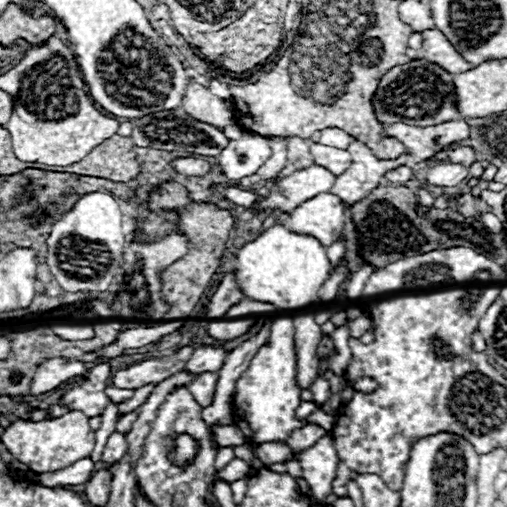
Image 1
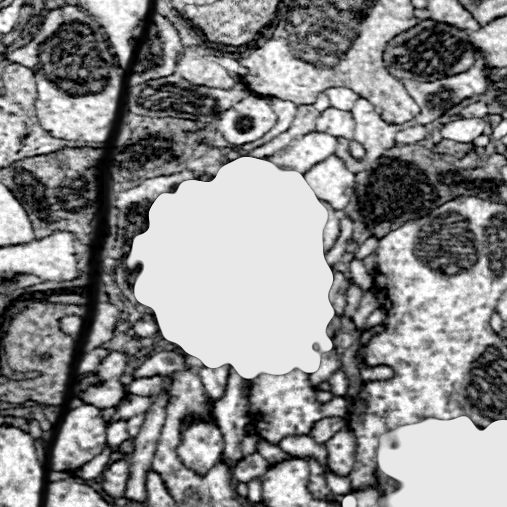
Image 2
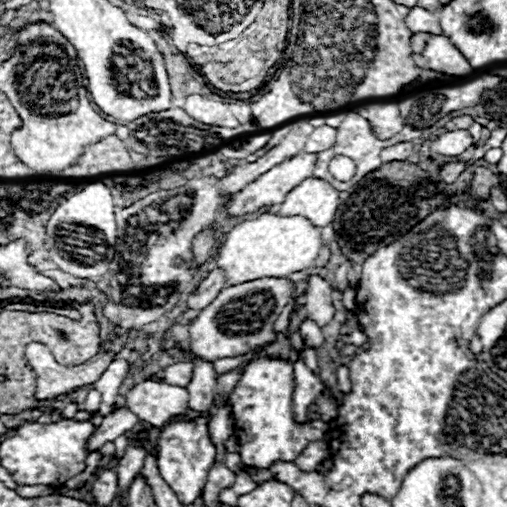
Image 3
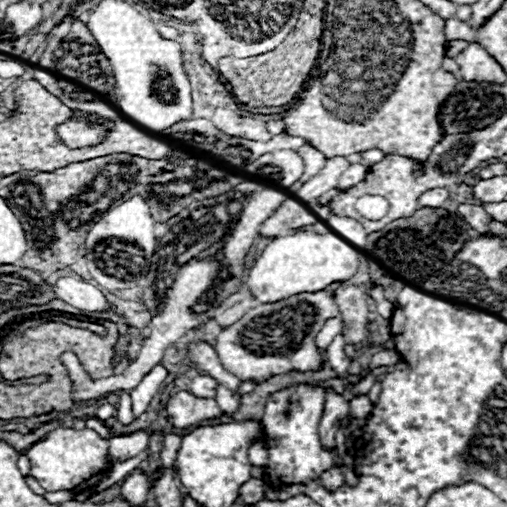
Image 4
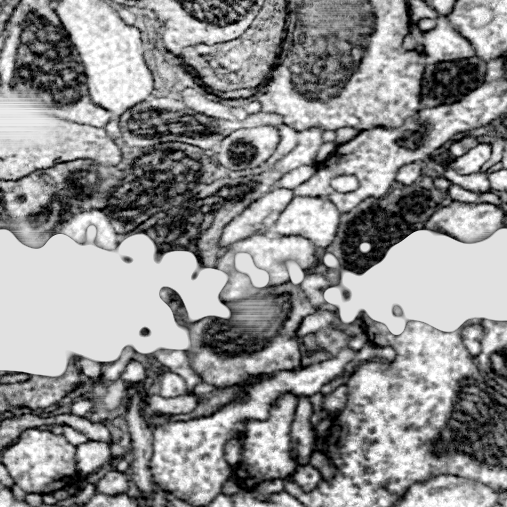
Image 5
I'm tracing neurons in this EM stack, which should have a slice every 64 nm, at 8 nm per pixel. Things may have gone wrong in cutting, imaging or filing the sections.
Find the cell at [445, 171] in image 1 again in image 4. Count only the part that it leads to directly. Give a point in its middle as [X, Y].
[495, 190]

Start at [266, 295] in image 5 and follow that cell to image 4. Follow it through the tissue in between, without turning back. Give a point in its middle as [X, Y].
[271, 339]

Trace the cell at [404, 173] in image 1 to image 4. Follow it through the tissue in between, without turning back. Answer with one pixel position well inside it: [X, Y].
[434, 198]

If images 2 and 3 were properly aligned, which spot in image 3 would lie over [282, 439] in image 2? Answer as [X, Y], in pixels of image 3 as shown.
[266, 460]

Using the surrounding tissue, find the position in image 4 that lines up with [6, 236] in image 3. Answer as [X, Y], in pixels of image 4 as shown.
[44, 246]

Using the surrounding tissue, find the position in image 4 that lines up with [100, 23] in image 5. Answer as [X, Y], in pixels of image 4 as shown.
[135, 37]

